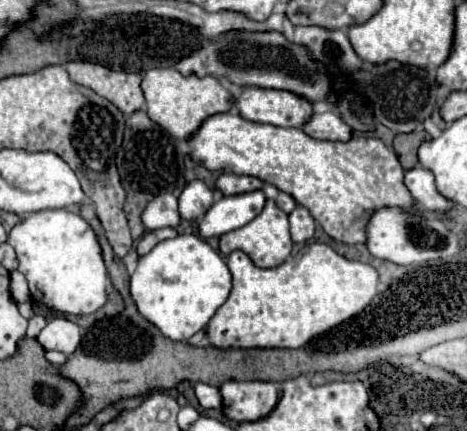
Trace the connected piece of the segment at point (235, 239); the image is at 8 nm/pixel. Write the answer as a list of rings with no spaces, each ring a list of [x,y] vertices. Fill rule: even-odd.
[[[266,200],[262,212],[252,222],[248,222],[242,228],[236,228],[236,230],[232,230],[232,232],[228,232],[220,238],[220,250],[222,250],[224,256],[228,256],[234,250],[242,250],[260,268],[274,268],[274,266],[282,264],[292,252],[292,240],[290,240],[290,230],[288,230],[288,214],[282,212],[274,204],[274,200]]]

